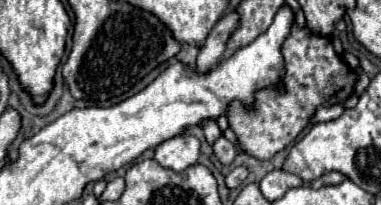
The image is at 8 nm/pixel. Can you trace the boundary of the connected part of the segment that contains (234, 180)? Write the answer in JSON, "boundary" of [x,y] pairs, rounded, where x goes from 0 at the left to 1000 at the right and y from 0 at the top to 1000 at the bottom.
{"boundary":[[[627,810],[627,820],[612,820],[601,849],[596,849],[596,907],[601,917],[617,917],[617,907],[627,907],[643,868],[648,868],[648,849],[654,849],[654,829],[643,820],[643,810]]]}

